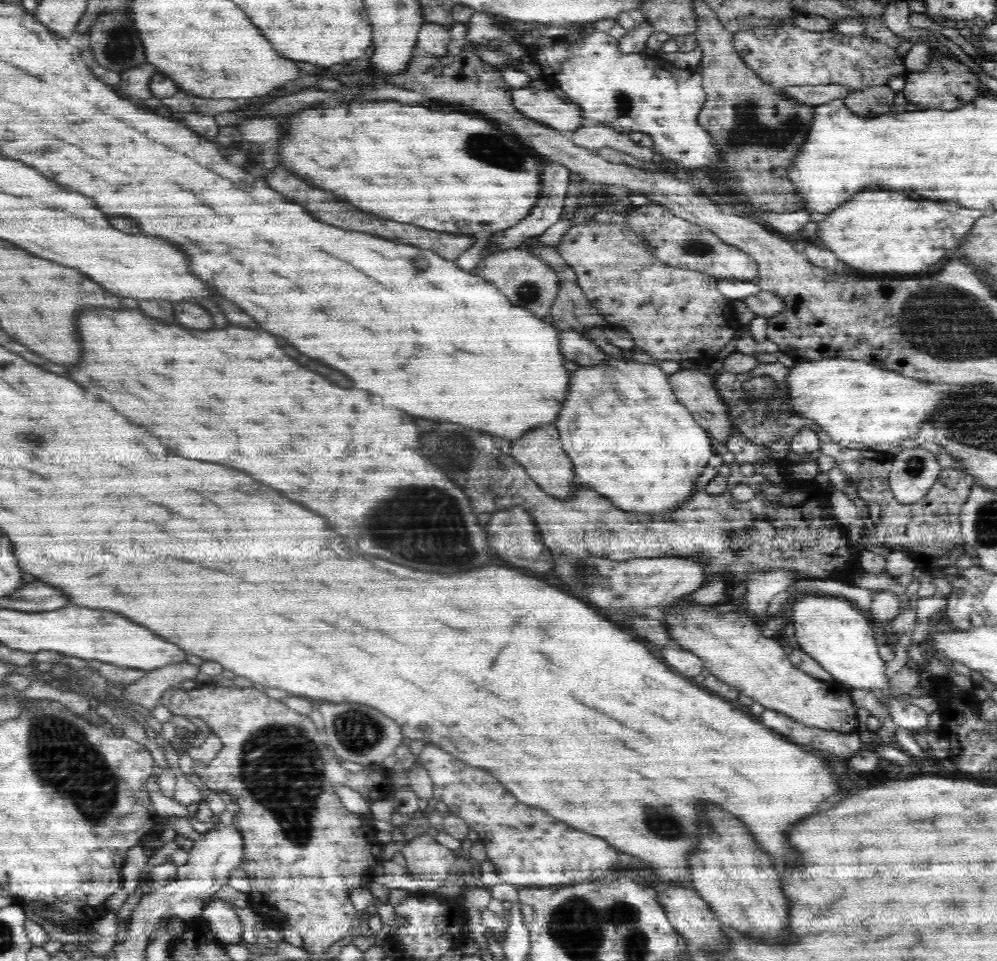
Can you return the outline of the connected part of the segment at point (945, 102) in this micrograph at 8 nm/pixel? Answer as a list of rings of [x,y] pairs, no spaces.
[[[936,50],[931,52],[931,62],[923,72],[910,72],[905,79],[904,96],[909,100],[910,108],[943,107],[944,110],[952,110],[968,102],[976,94],[975,84],[980,82],[976,72],[962,68],[956,59],[950,55],[940,55]]]

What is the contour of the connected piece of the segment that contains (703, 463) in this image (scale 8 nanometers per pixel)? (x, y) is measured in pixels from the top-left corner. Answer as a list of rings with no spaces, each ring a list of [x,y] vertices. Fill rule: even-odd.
[[[603,354],[600,364],[590,364],[590,366],[578,366],[574,370],[568,372],[568,382],[566,382],[566,392],[564,392],[564,400],[558,408],[556,414],[556,426],[560,432],[560,440],[562,450],[566,453],[569,461],[572,463],[574,481],[578,483],[590,484],[594,486],[600,494],[612,498],[612,502],[616,502],[620,508],[624,510],[640,510],[640,512],[660,512],[660,510],[668,510],[670,504],[674,504],[676,500],[680,500],[684,494],[690,492],[692,482],[702,474],[707,466],[708,459],[712,456],[712,449],[715,444],[712,434],[708,432],[696,419],[694,415],[684,406],[673,393],[669,383],[669,374],[666,374],[662,368],[650,362],[639,362],[632,359],[629,354],[625,356],[612,356],[612,354]]]

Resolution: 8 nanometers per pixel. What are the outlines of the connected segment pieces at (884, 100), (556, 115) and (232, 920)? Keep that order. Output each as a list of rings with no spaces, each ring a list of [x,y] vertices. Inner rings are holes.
[[[874,86],[866,90],[848,93],[845,103],[852,112],[862,116],[878,116],[882,112],[894,109],[895,91],[888,86]]]
[[[550,87],[545,90],[535,90],[532,88],[510,89],[509,102],[512,108],[522,116],[539,122],[541,125],[548,126],[558,132],[574,130],[583,123],[577,107],[561,100]]]
[[[216,899],[203,908],[202,914],[222,942],[240,944],[244,940],[244,926],[228,901]]]

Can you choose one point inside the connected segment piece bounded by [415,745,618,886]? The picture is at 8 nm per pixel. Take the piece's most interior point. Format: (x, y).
(529, 848)

